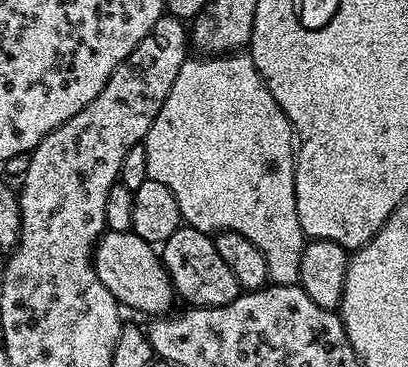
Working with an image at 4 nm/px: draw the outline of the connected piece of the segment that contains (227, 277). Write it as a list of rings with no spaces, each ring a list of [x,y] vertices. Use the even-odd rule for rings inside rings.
[[[183,224],[164,242],[159,253],[173,281],[176,297],[186,298],[190,307],[225,306],[237,299],[239,287],[231,268],[227,268],[223,256],[219,256],[216,241],[202,230]]]

